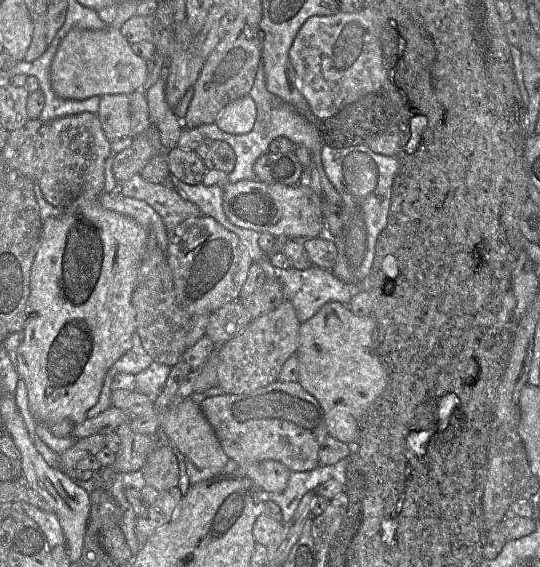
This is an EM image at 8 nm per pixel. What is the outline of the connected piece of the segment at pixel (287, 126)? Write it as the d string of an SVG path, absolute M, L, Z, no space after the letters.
M263 62L258 67L256 77L249 95L256 103L257 117L252 130L246 134L236 135L222 131L216 122L202 124L198 128L204 137L213 140L227 142L236 154L236 164L234 170L228 174L228 182L236 183L241 180L251 180L255 178L253 166L255 161L262 155L269 152L270 143L277 137L284 136L293 141L296 145L307 147L319 145L319 133L316 124L310 123L295 108L284 102L275 94L271 93L266 87L265 72Z

